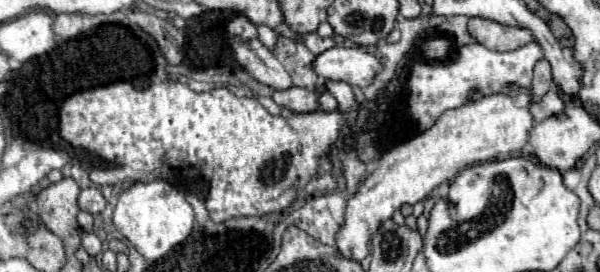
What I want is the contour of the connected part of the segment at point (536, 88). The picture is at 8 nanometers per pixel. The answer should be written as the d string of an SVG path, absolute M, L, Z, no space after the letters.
M541 59L537 61L535 65L535 75L533 75L533 83L531 83L531 93L533 97L543 97L549 87L553 85L553 79L551 79L551 65L547 59Z

